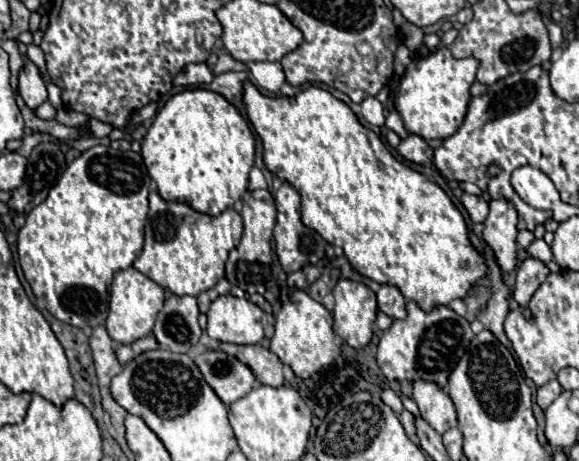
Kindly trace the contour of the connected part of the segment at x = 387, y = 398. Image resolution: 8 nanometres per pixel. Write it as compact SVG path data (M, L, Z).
M383 389L383 391L381 391L381 399L383 399L397 415L403 411L403 403L401 403L399 395L397 395L393 389Z

